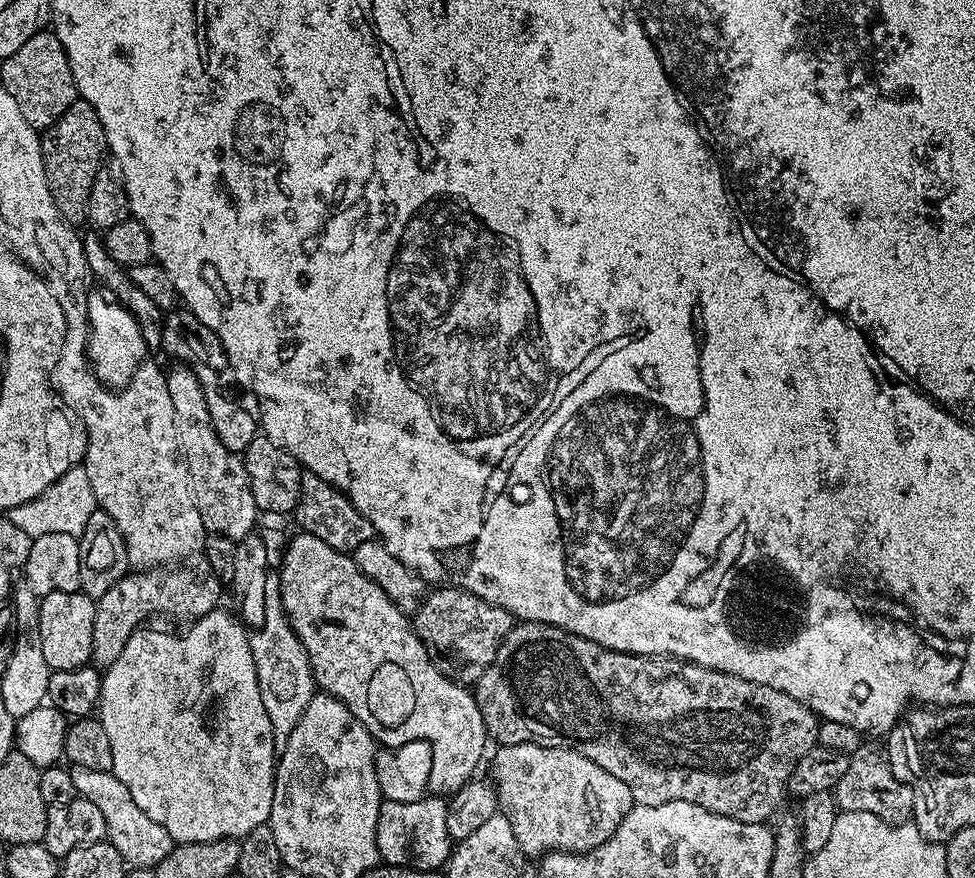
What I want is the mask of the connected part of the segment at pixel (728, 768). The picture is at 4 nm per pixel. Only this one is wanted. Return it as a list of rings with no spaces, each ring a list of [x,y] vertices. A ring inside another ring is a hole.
[[[533,620],[513,623],[510,634],[506,634],[502,646],[498,646],[498,654],[494,654],[494,662],[490,662],[482,678],[476,680],[474,695],[478,710],[482,710],[482,722],[489,737],[493,741],[497,740],[497,745],[545,744],[551,748],[569,748],[590,758],[590,762],[598,762],[602,770],[607,770],[614,774],[614,778],[626,782],[636,804],[662,806],[666,802],[679,800],[694,802],[714,814],[722,814],[726,818],[751,824],[771,821],[771,816],[775,817],[781,811],[780,803],[788,792],[788,779],[792,777],[794,766],[798,766],[798,758],[817,747],[816,735],[820,729],[820,720],[816,713],[802,702],[790,698],[790,694],[774,690],[774,686],[762,686],[758,682],[750,682],[746,678],[738,678],[722,670],[691,664],[689,660],[677,660],[675,656],[639,656],[633,652],[610,650],[598,642],[567,632],[565,628],[556,628],[553,624],[539,624]]]

